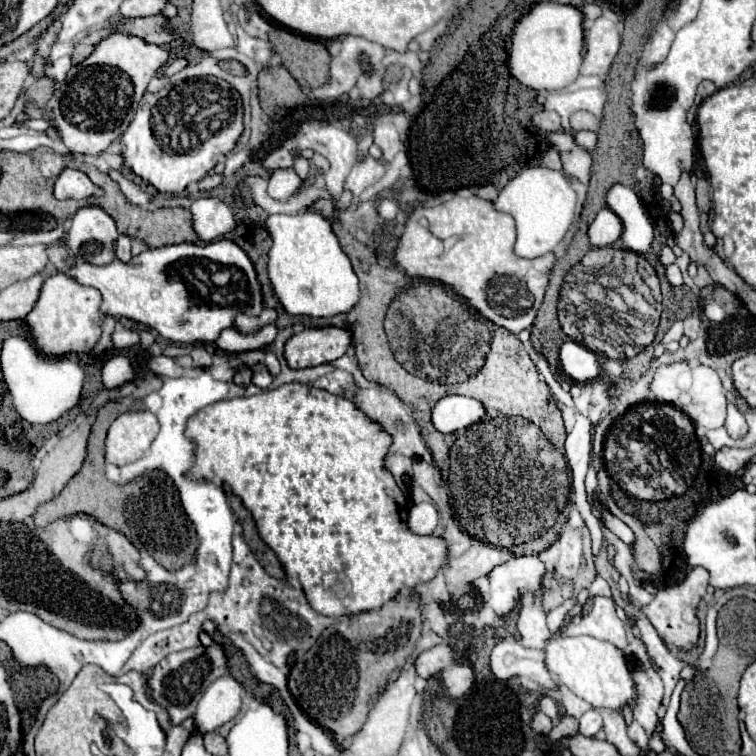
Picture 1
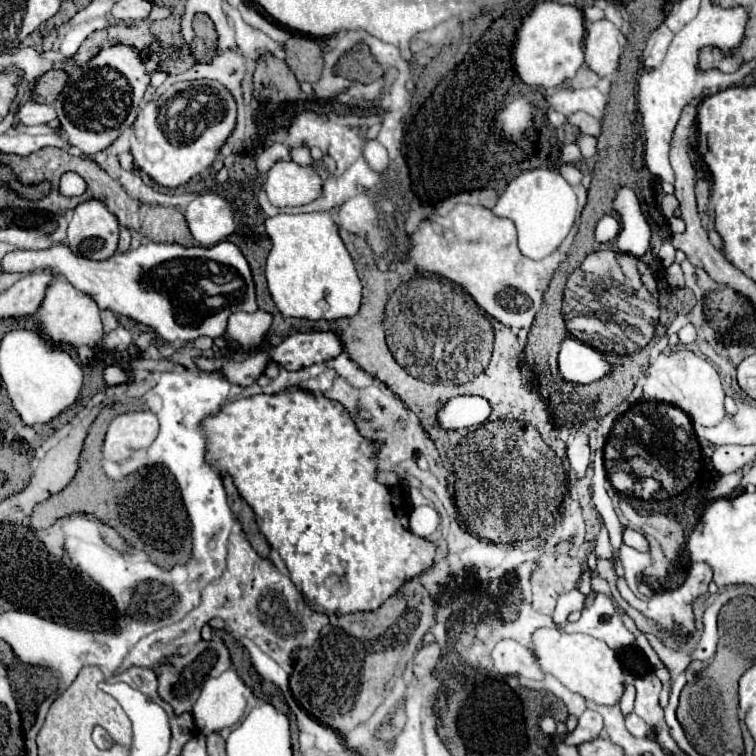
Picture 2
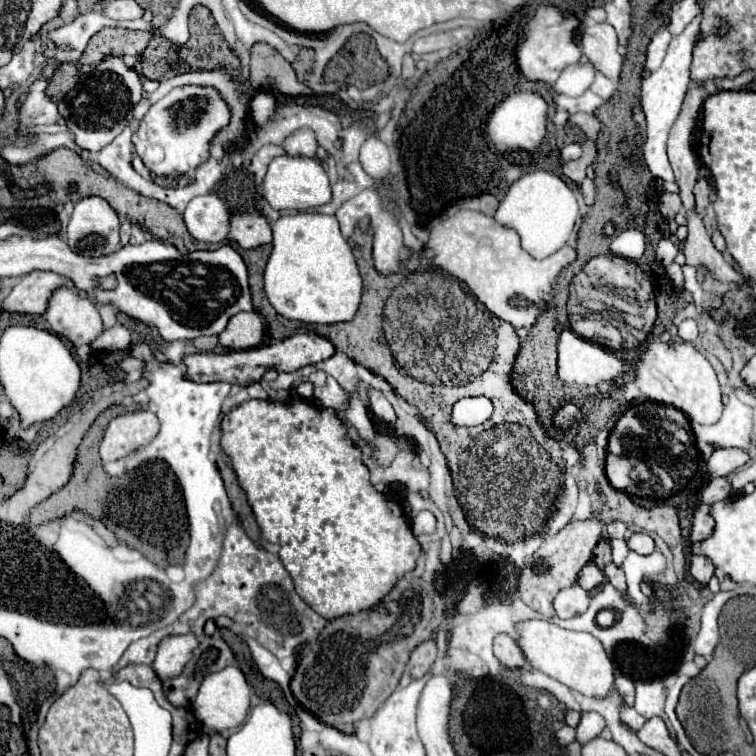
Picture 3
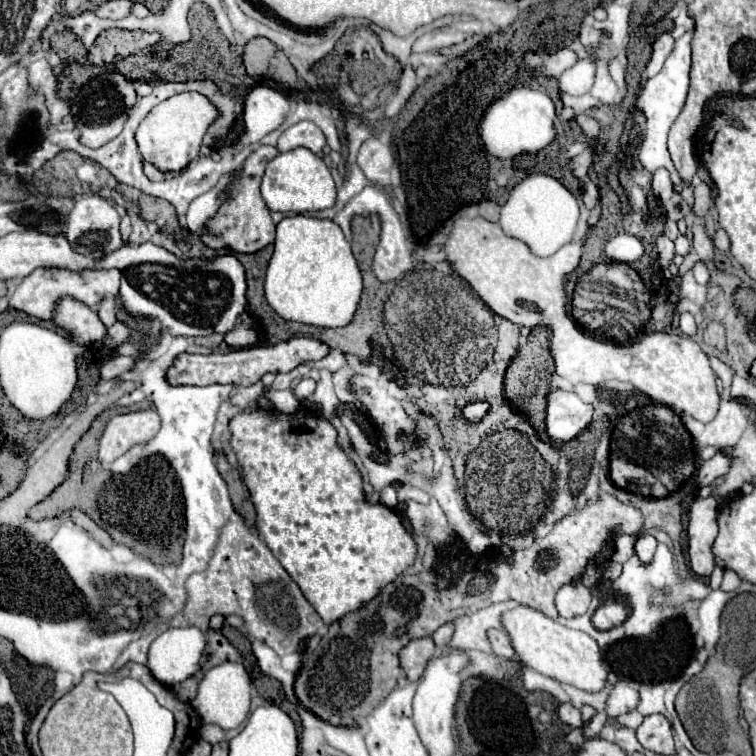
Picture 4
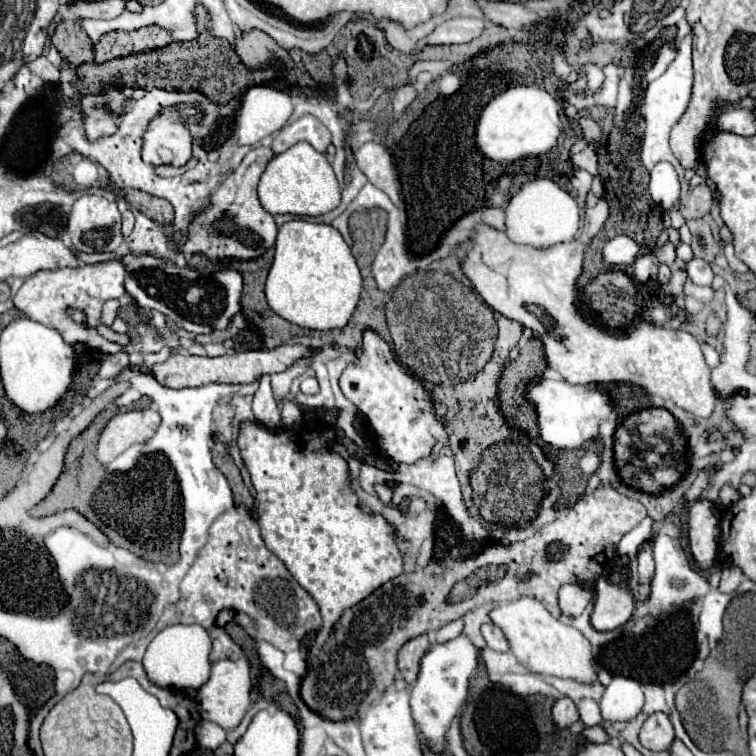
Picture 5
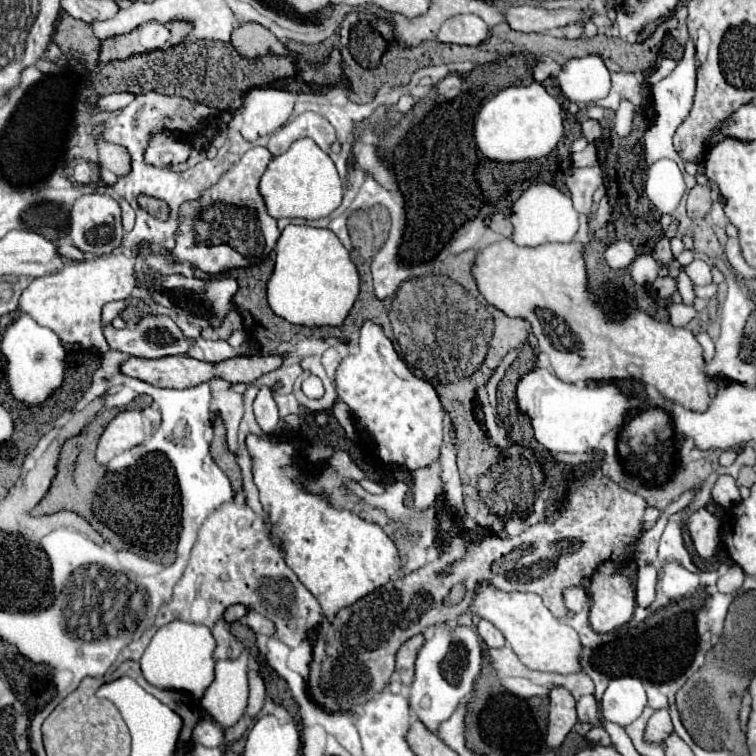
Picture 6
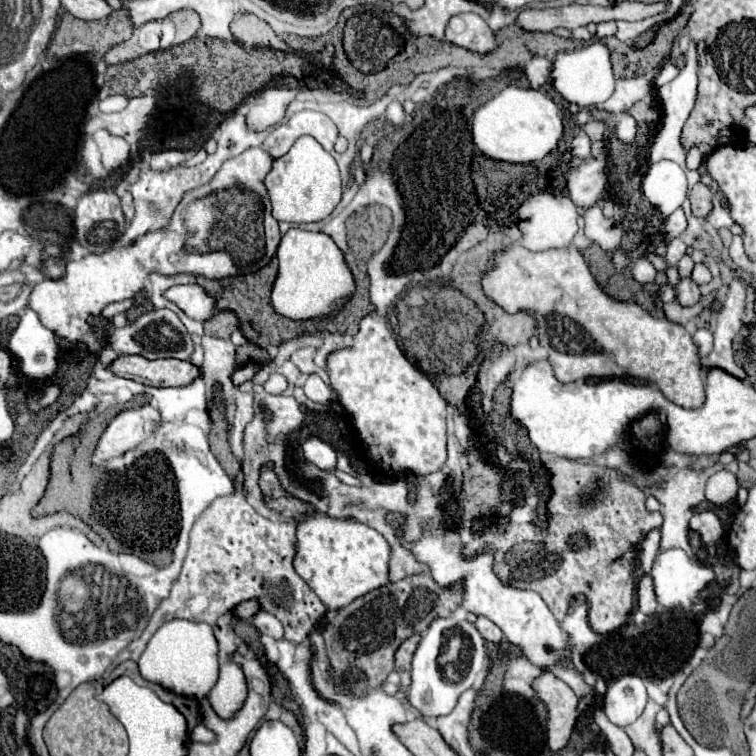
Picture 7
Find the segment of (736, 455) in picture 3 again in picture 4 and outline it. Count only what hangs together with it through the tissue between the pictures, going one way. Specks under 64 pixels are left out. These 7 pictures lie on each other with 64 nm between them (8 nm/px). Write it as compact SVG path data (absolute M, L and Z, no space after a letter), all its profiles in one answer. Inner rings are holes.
M718 452L714 458L702 462L700 470L698 470L698 476L696 476L696 482L698 482L698 488L704 488L708 484L712 484L716 478L724 476L728 470L730 470L730 456L728 454L722 454Z

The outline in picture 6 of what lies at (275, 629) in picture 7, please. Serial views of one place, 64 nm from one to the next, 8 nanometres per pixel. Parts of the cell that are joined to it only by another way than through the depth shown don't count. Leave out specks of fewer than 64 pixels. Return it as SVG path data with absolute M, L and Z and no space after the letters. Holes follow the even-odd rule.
M249 612L248 616L246 616L246 624L256 634L264 634L264 636L272 636L274 634L274 622L270 622L268 618L262 618L262 614Z

